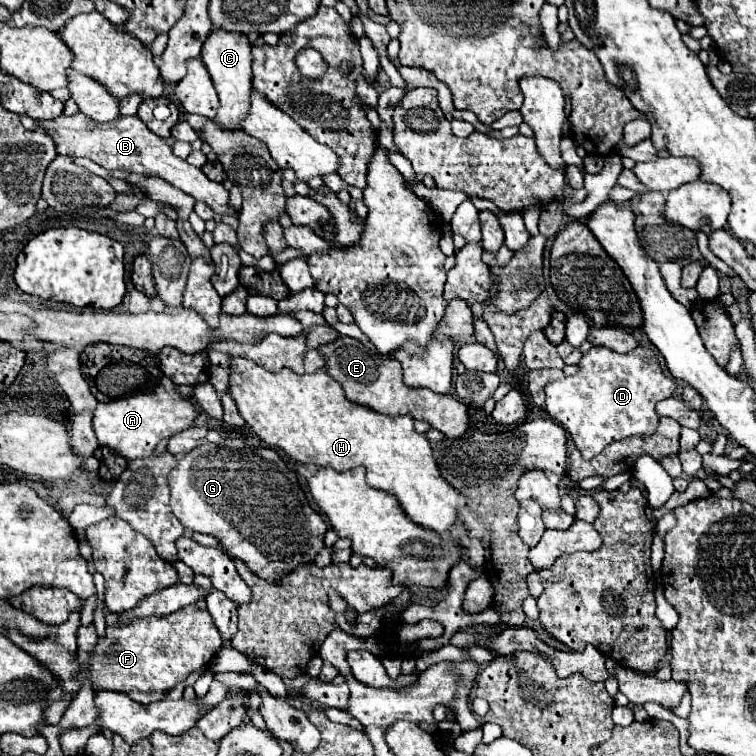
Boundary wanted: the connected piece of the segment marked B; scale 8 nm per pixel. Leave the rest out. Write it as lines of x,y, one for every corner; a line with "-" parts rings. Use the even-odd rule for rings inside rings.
78,112
74,116
60,114
58,118
40,120
38,124
54,138
54,142
58,144
58,154
90,158
92,162
100,164
108,172
118,168
118,170
138,172
144,176
160,176
172,186
190,194
194,200
206,202
216,214
236,216
236,210
230,206
230,192
220,182
208,180
200,168
194,168
186,160
174,156
172,148
160,136
150,132
138,116
118,116
114,122
100,124
100,122
92,122
92,118

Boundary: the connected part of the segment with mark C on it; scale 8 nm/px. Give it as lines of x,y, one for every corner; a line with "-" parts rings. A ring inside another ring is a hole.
212,28
208,38
204,40
202,46
202,62
206,64
210,78
216,86
216,92
220,96
220,108
218,108
218,116
216,122
222,128
238,128
240,120
244,120
244,114
248,114
248,106
250,106
250,40
246,34
240,32
228,32
224,28

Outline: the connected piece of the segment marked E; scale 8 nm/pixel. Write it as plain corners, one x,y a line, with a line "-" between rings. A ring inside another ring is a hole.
340,336
336,342
322,346
320,352
324,354
326,360
326,372
342,384
344,394
348,400
356,404
364,404
380,414
388,416
400,416
400,414
410,414
414,420
424,420
432,428
440,430
448,438
460,438
470,426
470,416
468,408
464,402
454,398
452,394
436,394
432,390
424,388
410,388
402,382
402,370
400,362
374,354
368,348
364,348
358,340

